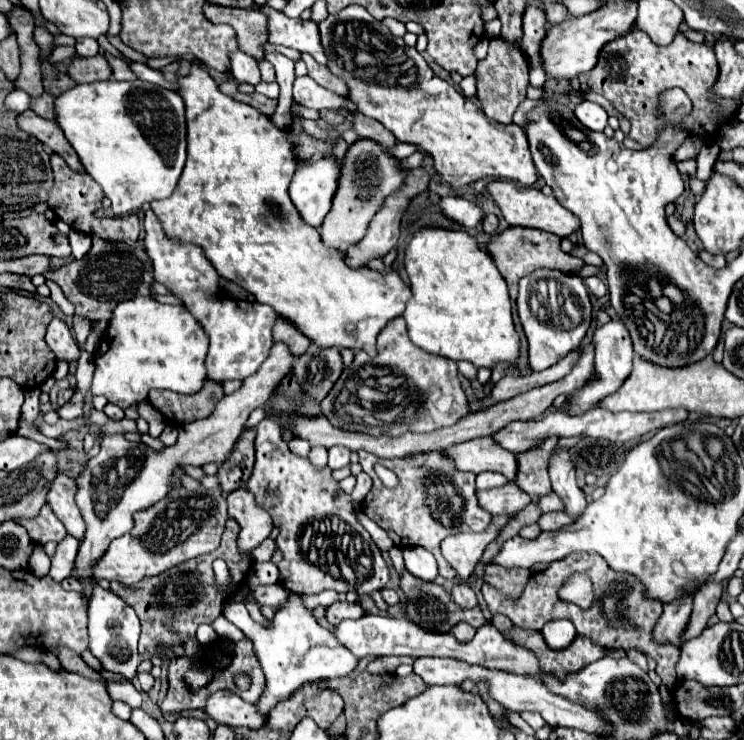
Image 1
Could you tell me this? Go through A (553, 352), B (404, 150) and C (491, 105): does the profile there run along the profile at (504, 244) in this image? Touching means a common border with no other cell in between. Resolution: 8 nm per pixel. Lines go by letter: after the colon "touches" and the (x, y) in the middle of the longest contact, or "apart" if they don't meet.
A: touches (538, 269)
B: apart
C: apart

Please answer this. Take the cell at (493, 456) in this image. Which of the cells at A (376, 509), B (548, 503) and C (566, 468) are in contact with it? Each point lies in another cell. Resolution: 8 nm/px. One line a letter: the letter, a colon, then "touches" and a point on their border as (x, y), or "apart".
A: touches (455, 464)
B: apart
C: apart

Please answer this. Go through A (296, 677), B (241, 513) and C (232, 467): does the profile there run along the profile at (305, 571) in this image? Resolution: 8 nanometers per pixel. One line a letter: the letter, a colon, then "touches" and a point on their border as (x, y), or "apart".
A: touches (297, 592)
B: touches (260, 505)
C: touches (254, 457)

